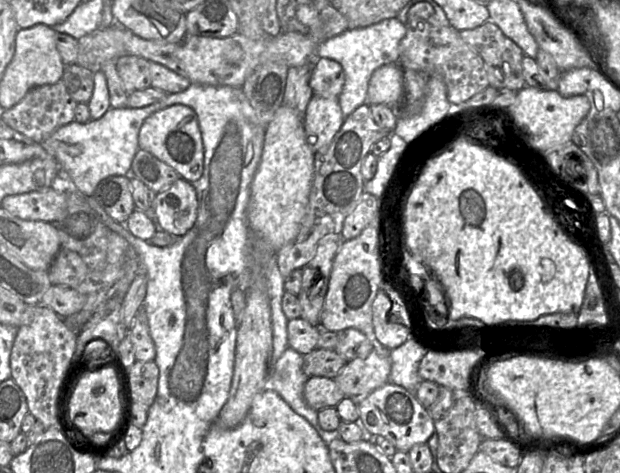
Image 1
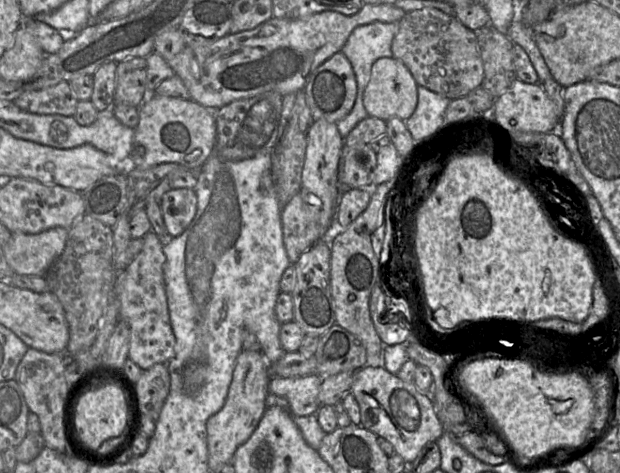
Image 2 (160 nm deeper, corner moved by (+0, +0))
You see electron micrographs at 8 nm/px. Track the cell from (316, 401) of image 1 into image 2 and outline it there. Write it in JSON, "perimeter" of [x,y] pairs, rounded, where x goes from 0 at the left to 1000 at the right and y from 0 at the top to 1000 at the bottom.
{"perimeter":[[[498,791],[485,797],[437,797],[432,812],[432,831],[460,841],[471,875],[494,879],[510,875],[516,863],[513,846],[519,799],[513,791]]]}

